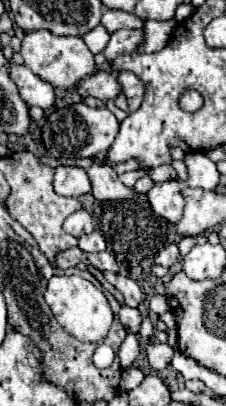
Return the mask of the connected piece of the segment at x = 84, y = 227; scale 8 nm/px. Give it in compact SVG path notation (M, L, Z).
M81 208L81 210L73 212L73 214L65 220L63 228L65 228L65 232L69 232L71 236L79 238L79 236L83 236L83 234L93 232L93 230L95 230L95 222L93 222L93 216L91 216L87 210Z

